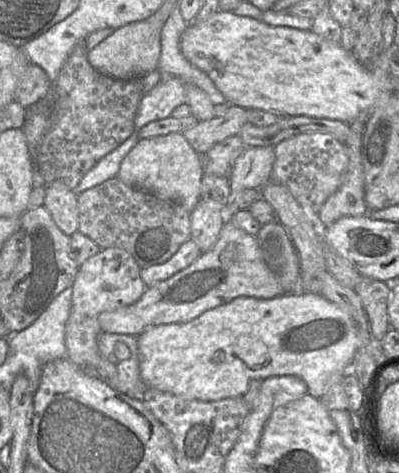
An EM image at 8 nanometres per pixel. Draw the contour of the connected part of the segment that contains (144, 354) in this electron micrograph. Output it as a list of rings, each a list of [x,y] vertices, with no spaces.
[[[308,292],[287,293],[271,299],[237,297],[192,320],[154,326],[136,337],[140,375],[148,388],[199,401],[242,397],[253,380],[284,375],[300,377],[307,385],[307,394],[320,399],[333,375],[345,378],[358,348],[358,329],[353,319],[321,294]]]

